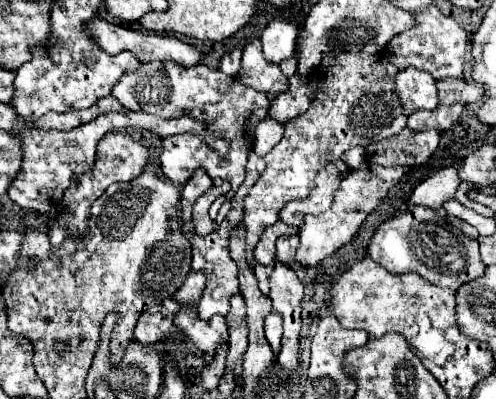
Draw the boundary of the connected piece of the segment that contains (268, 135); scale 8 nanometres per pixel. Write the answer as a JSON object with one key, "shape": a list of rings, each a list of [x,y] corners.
{"shape":[[[266,117],[258,127],[256,127],[256,141],[254,141],[254,153],[256,155],[266,155],[268,149],[272,149],[284,133],[284,125],[272,121]]]}

